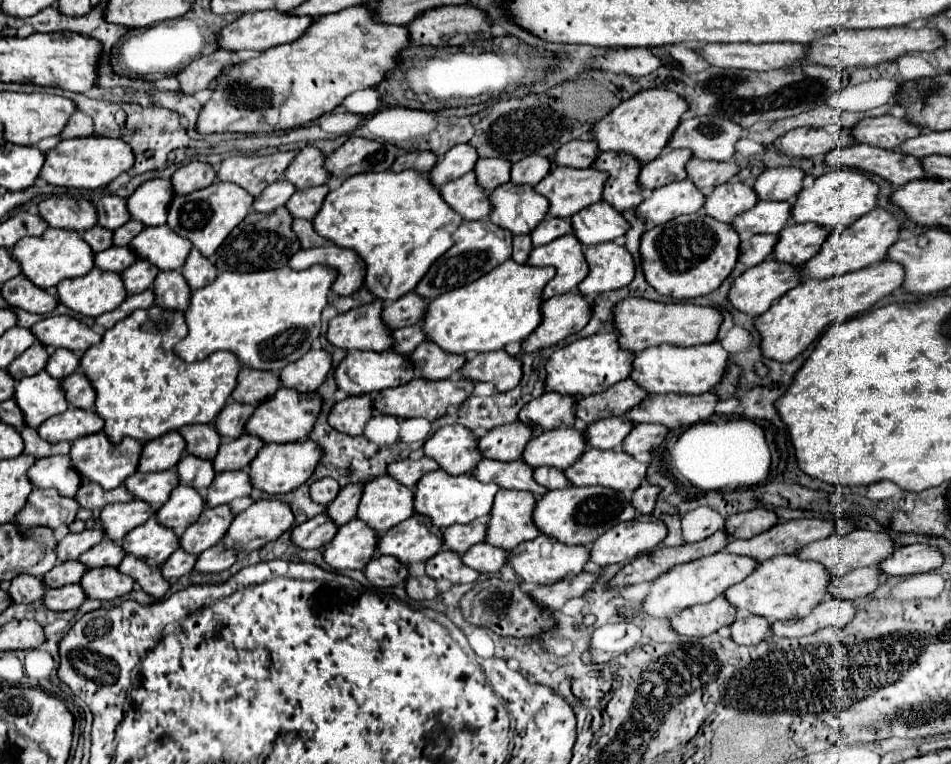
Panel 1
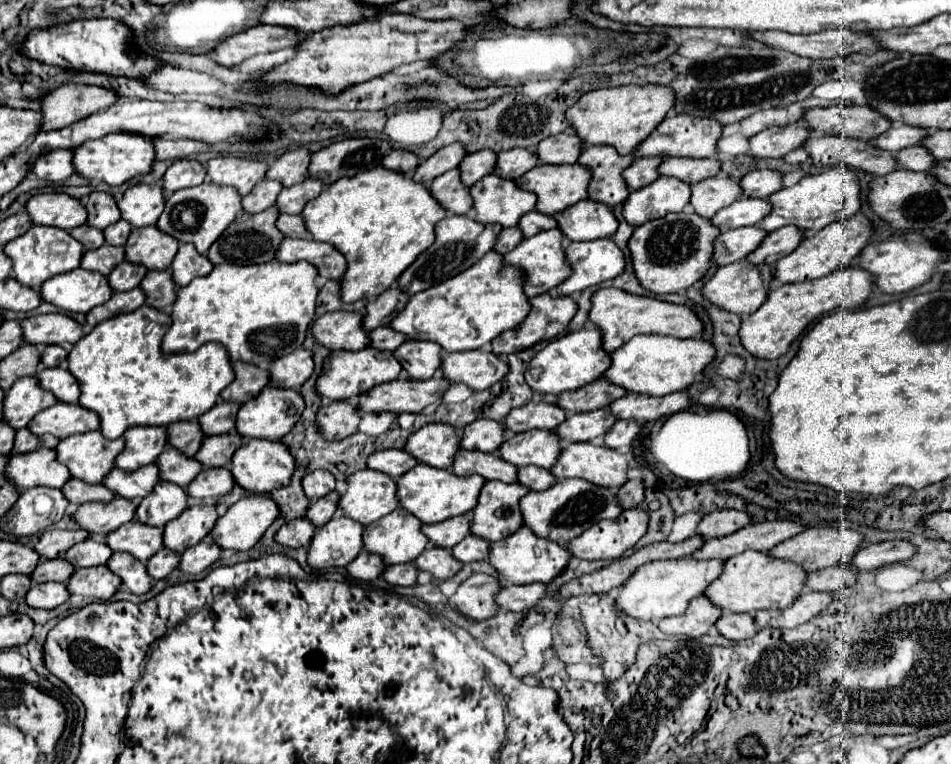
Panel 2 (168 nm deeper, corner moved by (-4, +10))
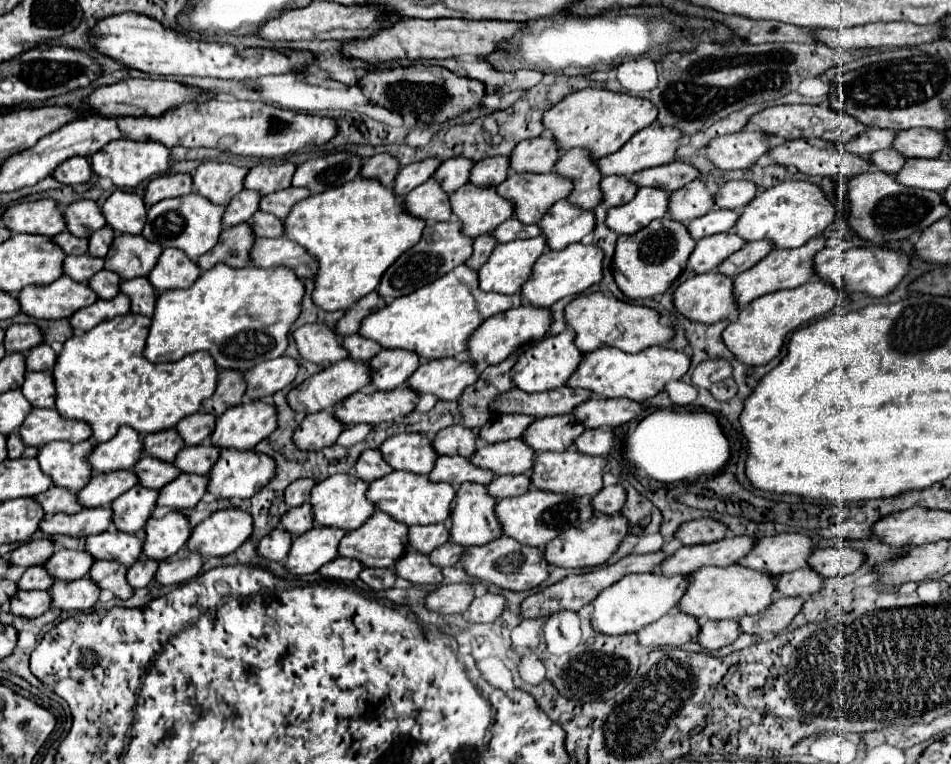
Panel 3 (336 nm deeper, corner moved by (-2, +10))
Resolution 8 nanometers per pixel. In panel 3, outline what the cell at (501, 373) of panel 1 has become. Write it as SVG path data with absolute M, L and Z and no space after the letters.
M431 359L425 365L421 365L411 377L409 385L417 393L433 393L439 399L453 401L461 397L461 393L477 383L479 369L471 359Z

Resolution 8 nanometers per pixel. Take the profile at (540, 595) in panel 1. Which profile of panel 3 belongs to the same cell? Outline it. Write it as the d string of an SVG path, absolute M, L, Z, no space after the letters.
M485 593L483 597L473 599L471 607L467 609L467 613L463 617L473 621L473 623L495 621L505 611L505 605L507 605L507 599L503 595L499 595L499 593Z

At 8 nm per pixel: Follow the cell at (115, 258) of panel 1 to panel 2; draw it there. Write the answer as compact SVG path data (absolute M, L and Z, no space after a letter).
M103 245L101 249L85 251L81 257L81 267L87 271L101 271L101 275L109 275L113 267L117 267L123 261L123 255L123 247Z

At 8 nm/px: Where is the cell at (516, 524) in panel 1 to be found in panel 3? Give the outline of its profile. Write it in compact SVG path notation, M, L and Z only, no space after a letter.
M463 483L457 489L451 521L451 541L463 547L483 545L501 537L495 499L487 493L487 487L479 483Z

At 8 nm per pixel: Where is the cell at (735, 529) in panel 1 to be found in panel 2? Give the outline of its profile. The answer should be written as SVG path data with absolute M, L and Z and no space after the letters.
M721 509L721 511L713 511L707 513L699 525L697 525L697 535L707 539L715 539L715 537L725 537L729 533L739 531L741 527L749 525L751 517L743 511L735 511L735 509Z

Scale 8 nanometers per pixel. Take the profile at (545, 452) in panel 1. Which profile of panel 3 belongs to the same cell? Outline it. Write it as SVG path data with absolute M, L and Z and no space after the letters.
M523 439L483 445L471 457L475 465L491 469L495 475L529 473L533 469L533 459L535 459L535 451Z

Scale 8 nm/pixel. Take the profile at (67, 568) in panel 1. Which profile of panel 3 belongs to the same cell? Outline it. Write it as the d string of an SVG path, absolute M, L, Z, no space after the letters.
M35 565L35 567L29 567L21 575L17 587L25 589L25 591L31 591L31 589L45 589L45 591L49 591L53 581L55 581L55 577L49 575L49 571L43 565Z

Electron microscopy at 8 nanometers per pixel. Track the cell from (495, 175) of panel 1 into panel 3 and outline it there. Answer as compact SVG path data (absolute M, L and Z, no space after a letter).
M451 157L451 159L443 161L441 167L435 171L435 179L439 179L441 187L451 195L469 181L473 165L475 165L475 161L471 161L467 157Z

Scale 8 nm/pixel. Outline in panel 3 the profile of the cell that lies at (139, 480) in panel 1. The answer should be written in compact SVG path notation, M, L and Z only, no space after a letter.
M135 471L93 473L89 485L79 491L79 501L85 507L109 507L119 495L139 483Z

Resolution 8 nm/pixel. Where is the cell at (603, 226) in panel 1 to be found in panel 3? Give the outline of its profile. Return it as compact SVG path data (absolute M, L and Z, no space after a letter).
M557 201L539 221L549 249L565 249L569 243L579 243L595 229L593 211L579 209L569 201Z

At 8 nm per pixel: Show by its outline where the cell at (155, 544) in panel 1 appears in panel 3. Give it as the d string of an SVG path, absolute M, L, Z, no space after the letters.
M109 529L107 533L87 537L87 551L95 559L117 561L131 567L143 553L143 539L119 529Z

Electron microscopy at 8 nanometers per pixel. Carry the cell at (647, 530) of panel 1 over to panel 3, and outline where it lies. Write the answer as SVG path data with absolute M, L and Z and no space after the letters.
M623 513L617 515L595 515L591 521L569 529L567 533L561 533L555 541L551 541L551 545L547 545L543 549L545 559L549 561L549 565L557 565L557 567L571 567L571 569L581 569L581 567L599 567L603 565L611 555L615 555L615 551L619 549L621 541L625 539L625 535L629 533L629 521L627 517L623 517Z

